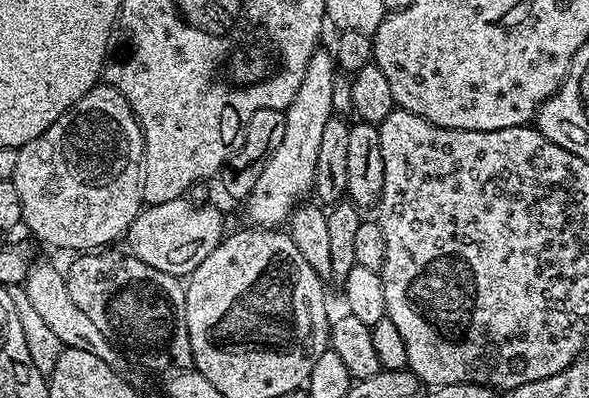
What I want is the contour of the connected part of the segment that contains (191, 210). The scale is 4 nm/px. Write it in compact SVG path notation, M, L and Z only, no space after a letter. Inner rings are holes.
M181 198L149 204L141 210L128 227L126 248L139 260L146 262L146 266L154 266L154 270L187 278L200 265L202 258L220 245L225 235L226 227L218 209L208 204L192 205L188 198Z

